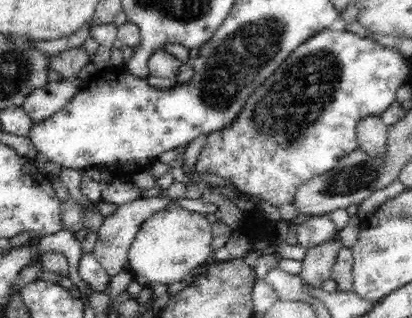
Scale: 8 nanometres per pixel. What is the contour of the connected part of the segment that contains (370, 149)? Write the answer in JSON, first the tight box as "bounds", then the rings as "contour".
{"bounds":[356,116,388,159],"contour":[[[366,116],[356,126],[358,147],[371,157],[382,159],[387,148],[388,126],[380,116]]]}

